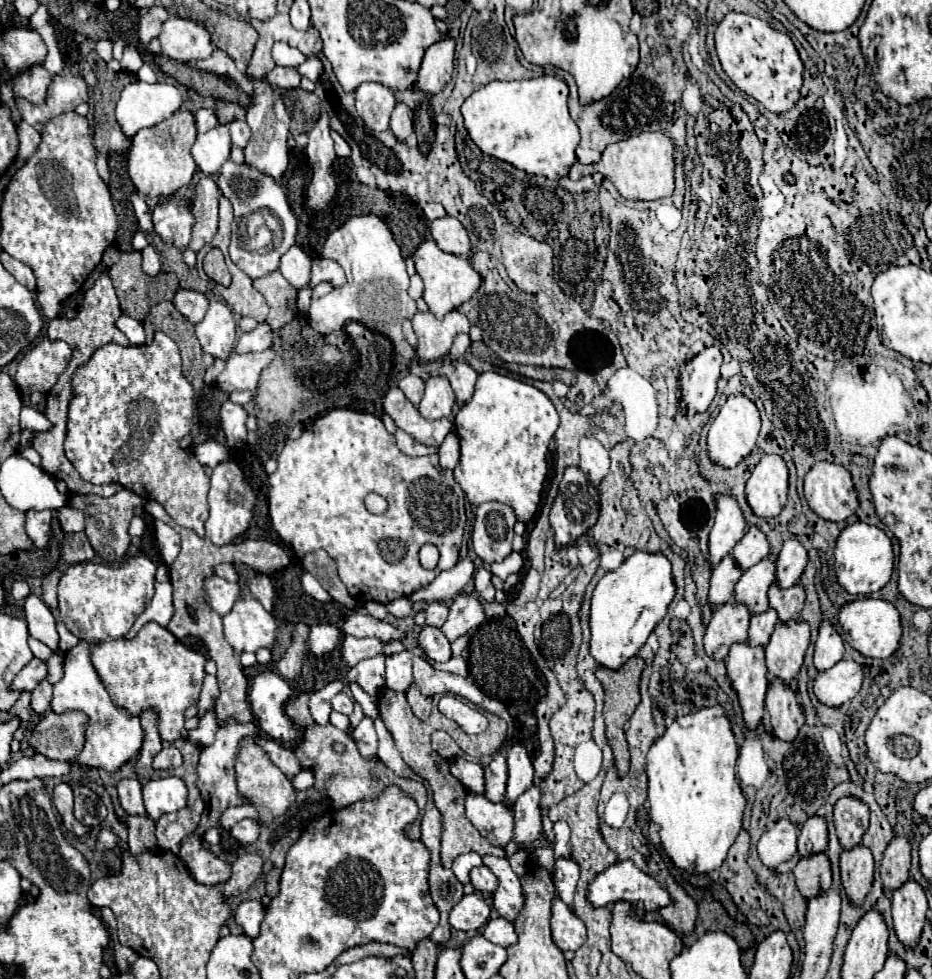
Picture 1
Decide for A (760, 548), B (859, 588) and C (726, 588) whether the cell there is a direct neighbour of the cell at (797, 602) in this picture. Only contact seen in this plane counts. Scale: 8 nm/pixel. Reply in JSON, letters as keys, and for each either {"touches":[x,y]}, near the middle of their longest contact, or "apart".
{"A":"apart","B":"apart","C":"apart"}

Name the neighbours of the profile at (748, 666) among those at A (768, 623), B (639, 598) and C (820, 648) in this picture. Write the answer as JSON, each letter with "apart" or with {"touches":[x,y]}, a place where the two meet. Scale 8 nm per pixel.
{"A":{"touches":[755,645]},"B":"apart","C":"apart"}

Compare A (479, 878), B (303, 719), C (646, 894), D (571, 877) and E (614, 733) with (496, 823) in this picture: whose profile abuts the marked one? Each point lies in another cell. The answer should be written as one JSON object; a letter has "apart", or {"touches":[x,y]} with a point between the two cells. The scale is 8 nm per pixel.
{"A":"apart","B":"apart","C":"apart","D":"apart","E":"apart"}

